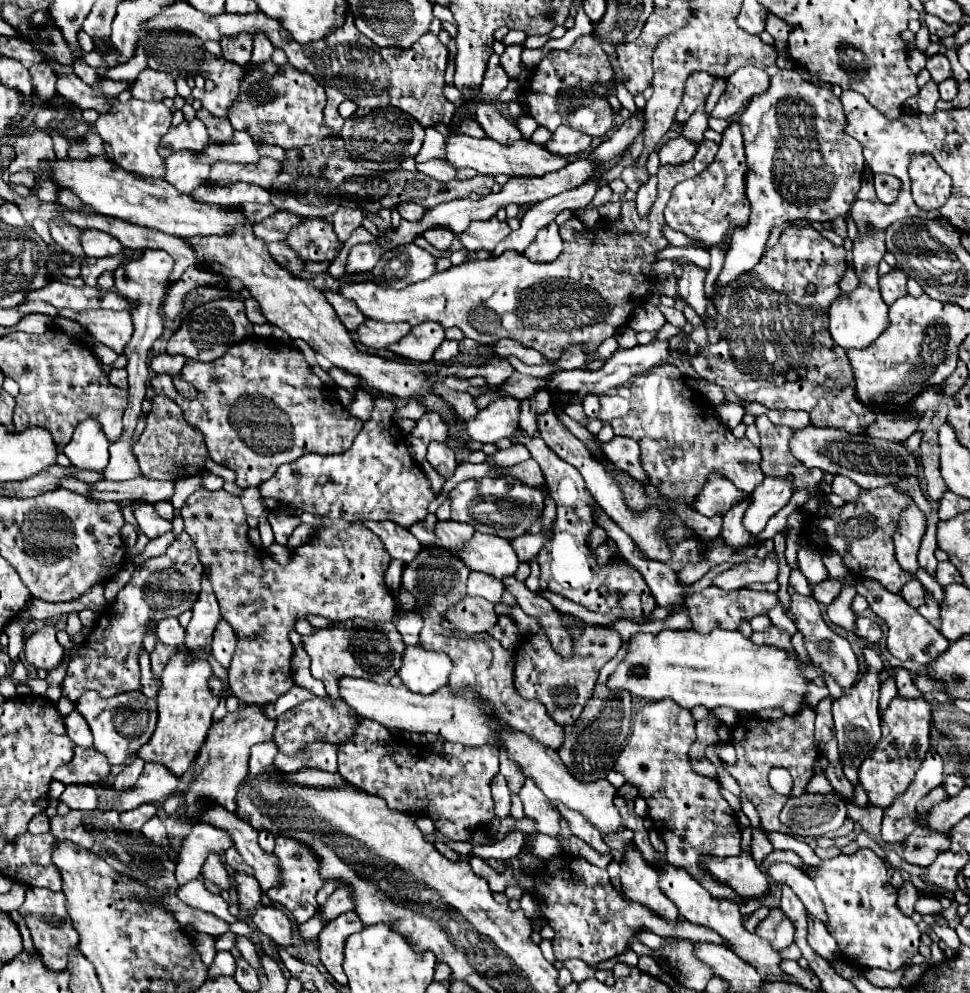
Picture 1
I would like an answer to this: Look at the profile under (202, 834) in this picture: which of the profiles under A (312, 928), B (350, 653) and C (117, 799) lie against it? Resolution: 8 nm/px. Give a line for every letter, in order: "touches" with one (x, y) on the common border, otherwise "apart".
A: apart
B: apart
C: apart

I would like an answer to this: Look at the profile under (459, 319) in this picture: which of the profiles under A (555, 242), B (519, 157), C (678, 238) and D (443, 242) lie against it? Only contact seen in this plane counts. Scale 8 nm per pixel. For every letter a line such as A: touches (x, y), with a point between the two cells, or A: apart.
A: touches (548, 261)
B: apart
C: touches (664, 235)
D: apart

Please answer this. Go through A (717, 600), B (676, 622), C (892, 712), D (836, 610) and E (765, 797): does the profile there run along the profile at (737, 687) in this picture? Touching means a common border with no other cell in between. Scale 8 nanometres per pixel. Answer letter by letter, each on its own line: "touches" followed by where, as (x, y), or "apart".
A: touches (713, 630)
B: touches (677, 629)
C: apart
D: apart
E: touches (797, 712)

